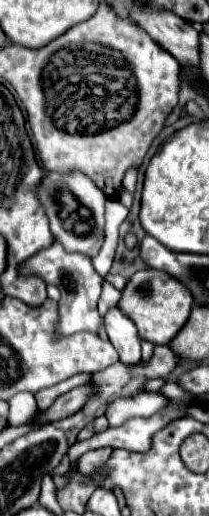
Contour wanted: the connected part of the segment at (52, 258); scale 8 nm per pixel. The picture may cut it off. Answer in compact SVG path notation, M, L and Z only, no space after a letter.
M54 239L54 243L48 249L42 249L40 253L36 253L36 257L32 257L32 261L28 261L28 265L24 265L24 269L20 269L20 273L36 273L36 277L44 279L46 283L58 285L58 289L62 293L62 299L58 303L58 307L60 307L58 333L60 335L72 335L78 331L100 331L102 317L98 315L96 303L98 303L98 297L102 291L104 277L100 277L96 273L96 269L92 269L92 261L88 255L68 253L60 245L60 241Z

